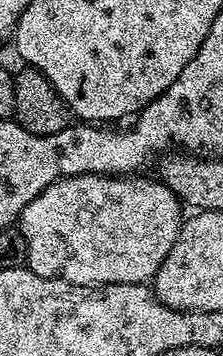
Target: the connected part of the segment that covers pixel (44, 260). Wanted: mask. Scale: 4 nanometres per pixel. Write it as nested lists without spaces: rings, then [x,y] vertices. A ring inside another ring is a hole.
[[[95,174],[64,176],[63,179],[55,181],[51,186],[47,186],[47,190],[43,190],[43,194],[39,194],[39,198],[32,200],[21,211],[19,227],[23,238],[27,242],[27,267],[30,272],[39,274],[43,278],[66,280],[72,284],[145,284],[152,281],[154,274],[157,273],[159,266],[163,262],[163,258],[167,258],[171,246],[181,232],[183,223],[181,211],[183,211],[183,205],[178,200],[177,195],[165,184],[162,184],[160,179],[153,178],[153,180],[148,180],[145,174],[130,174],[127,176],[96,176]]]

